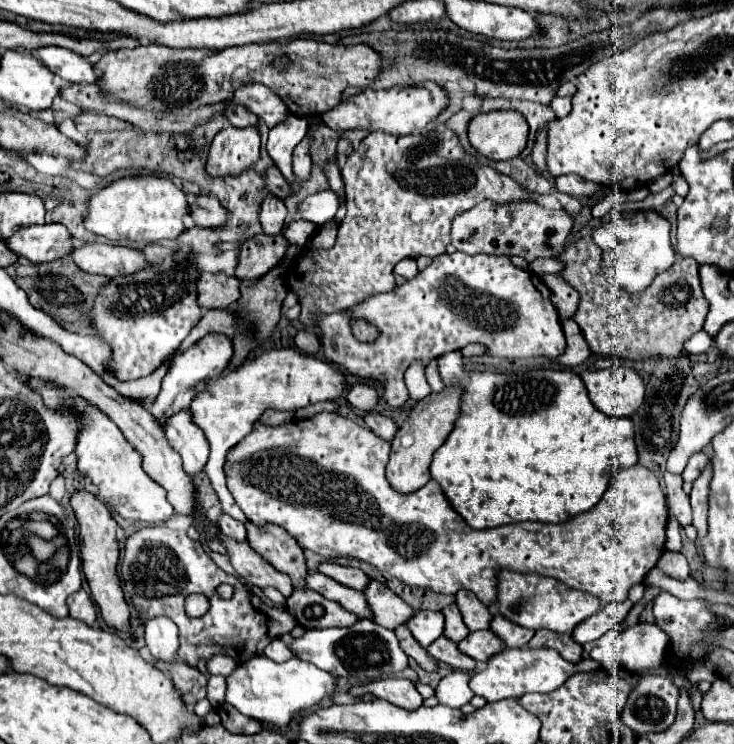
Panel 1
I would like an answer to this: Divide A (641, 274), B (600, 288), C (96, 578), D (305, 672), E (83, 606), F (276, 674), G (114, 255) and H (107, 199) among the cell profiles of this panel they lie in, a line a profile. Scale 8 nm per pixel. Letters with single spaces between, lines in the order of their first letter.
A
B
C
D F
E
G
H

